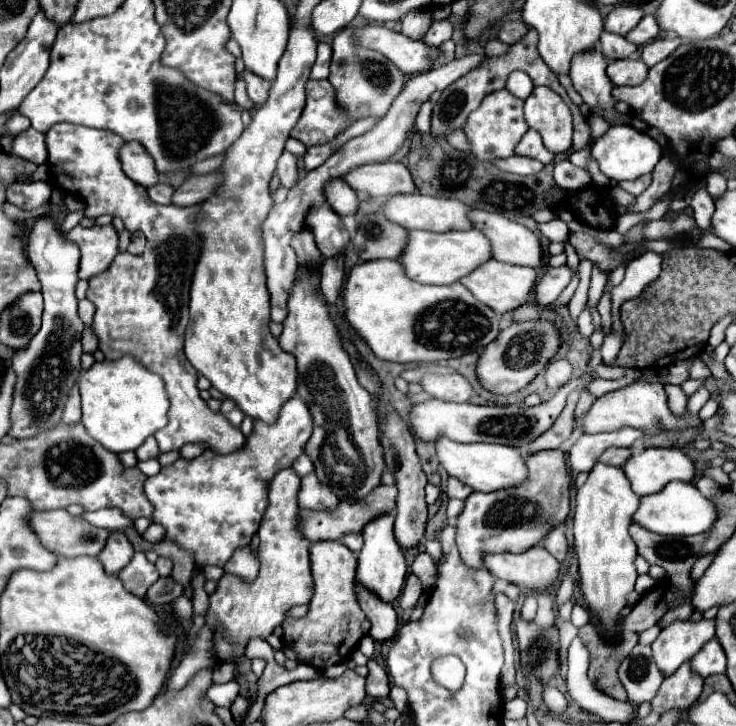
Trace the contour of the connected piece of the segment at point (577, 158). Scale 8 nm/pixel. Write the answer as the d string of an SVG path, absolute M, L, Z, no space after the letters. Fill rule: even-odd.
M590 139L590 145L588 147L584 148L582 151L574 152L570 157L569 160L576 166L582 167L583 169L586 169L588 164L588 157L590 155L590 148L592 144L594 143L594 140Z

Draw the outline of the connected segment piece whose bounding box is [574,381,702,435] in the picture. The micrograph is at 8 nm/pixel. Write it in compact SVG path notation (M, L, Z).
M636 381L624 389L618 389L618 391L598 397L582 417L574 417L574 429L580 429L584 435L616 431L624 425L654 431L656 427L684 429L684 427L700 427L702 423L698 417L692 417L690 413L686 413L684 417L674 417L666 405L666 393L664 393L662 383L642 383L642 381Z

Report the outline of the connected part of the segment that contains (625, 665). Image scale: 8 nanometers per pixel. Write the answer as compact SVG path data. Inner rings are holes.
M636 645L632 653L622 661L618 675L620 683L624 685L628 693L628 701L634 703L644 703L652 701L652 697L658 693L660 683L664 681L664 673L656 669L652 657L650 645Z

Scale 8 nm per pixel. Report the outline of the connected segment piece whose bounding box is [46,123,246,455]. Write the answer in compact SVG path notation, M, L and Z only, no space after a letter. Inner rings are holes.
M58 123L46 133L46 145L48 145L48 165L54 179L70 193L80 195L86 201L86 215L117 215L124 223L124 227L130 232L141 230L148 245L146 251L138 257L134 255L118 255L108 271L96 275L90 279L90 287L86 293L86 299L94 303L94 323L92 331L98 337L98 347L106 355L106 359L120 359L124 355L136 357L148 371L160 375L166 383L166 391L170 395L170 413L168 413L168 425L154 433L158 447L162 453L166 451L178 451L182 445L188 443L202 443L208 449L228 455L236 449L242 449L246 443L246 437L240 433L240 429L232 427L220 413L212 413L206 407L206 401L200 399L196 389L196 369L190 369L190 363L184 357L184 331L188 325L188 289L192 281L192 263L196 265L196 257L200 255L200 235L196 233L196 215L200 211L200 205L192 207L178 207L176 205L156 205L148 197L146 189L132 179L128 179L122 171L118 151L120 145L124 145L124 139L112 131L104 129L90 129L80 127L72 123ZM162 245L162 271L158 261L158 249Z

